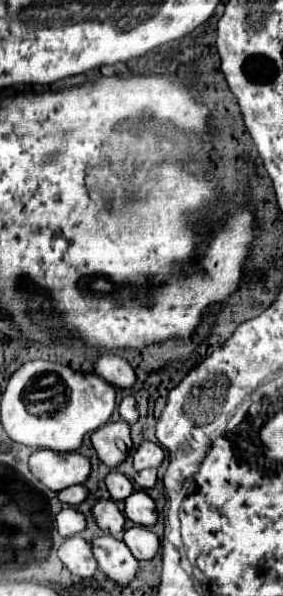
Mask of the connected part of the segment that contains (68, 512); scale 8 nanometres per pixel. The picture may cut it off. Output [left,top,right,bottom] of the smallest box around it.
[55,509,87,537]

